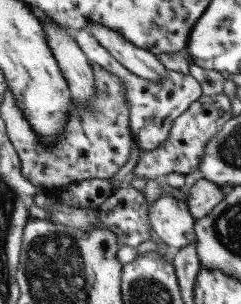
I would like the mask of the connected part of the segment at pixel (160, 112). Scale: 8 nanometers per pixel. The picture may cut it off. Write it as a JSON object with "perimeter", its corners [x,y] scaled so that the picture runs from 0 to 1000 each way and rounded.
{"perimeter":[[[332,99],[303,109],[324,132],[328,151],[353,168],[378,207],[432,217],[469,243],[494,247],[527,289],[523,329],[544,339],[544,421],[568,480],[589,493],[643,493],[701,454],[726,395],[743,388],[813,329],[834,322],[842,296],[826,263],[793,243],[759,243],[697,230],[697,250],[660,276],[643,276],[606,257],[568,250],[544,237],[510,207],[498,207],[477,181],[456,174],[415,138],[378,99]]]}

